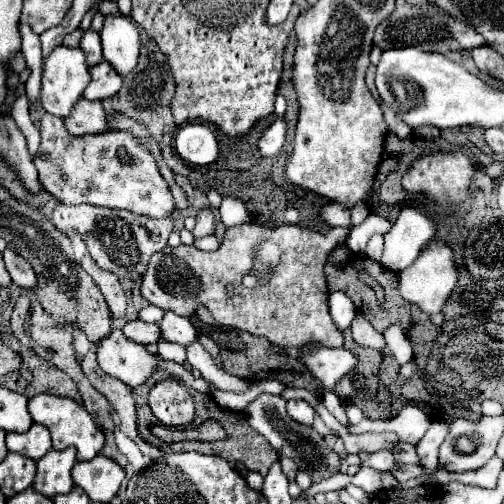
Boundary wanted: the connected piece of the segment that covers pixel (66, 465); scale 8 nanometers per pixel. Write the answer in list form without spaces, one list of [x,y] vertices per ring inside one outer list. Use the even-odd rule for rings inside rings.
[[[76,448],[50,450],[36,462],[36,478],[32,488],[44,496],[68,494],[74,486],[70,470],[76,462]]]

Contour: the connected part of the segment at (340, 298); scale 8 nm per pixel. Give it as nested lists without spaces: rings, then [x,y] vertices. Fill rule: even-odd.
[[[332,292],[330,294],[330,314],[332,314],[334,324],[340,330],[344,330],[356,318],[356,308],[354,308],[352,300],[344,292]]]

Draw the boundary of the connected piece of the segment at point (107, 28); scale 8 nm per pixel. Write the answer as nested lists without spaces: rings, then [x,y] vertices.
[[[122,14],[104,16],[100,38],[104,48],[104,60],[110,62],[120,76],[126,76],[136,68],[140,36],[132,20],[128,20]]]

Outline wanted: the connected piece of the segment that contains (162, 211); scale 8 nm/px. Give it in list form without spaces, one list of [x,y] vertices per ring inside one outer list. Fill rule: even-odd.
[[[44,114],[42,144],[34,158],[42,186],[64,204],[122,208],[134,214],[162,218],[174,212],[174,200],[152,154],[130,132],[72,136],[58,116]]]

